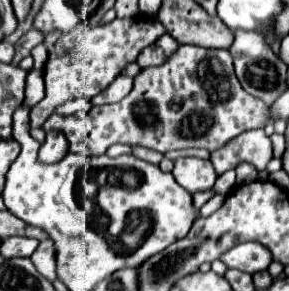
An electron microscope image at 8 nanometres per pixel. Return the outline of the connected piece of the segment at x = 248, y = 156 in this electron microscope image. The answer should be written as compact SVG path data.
M251 129L229 141L227 145L211 153L211 163L217 175L223 175L227 169L235 169L239 163L251 163L259 173L267 169L271 161L271 141L261 129Z

